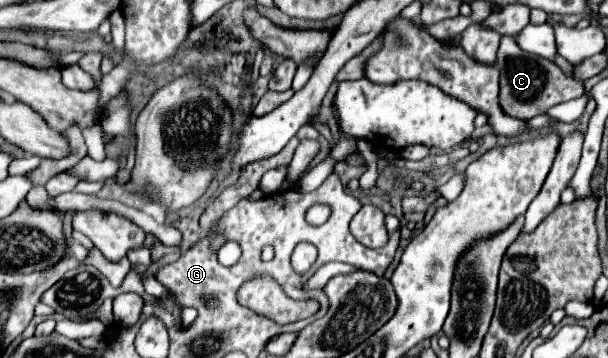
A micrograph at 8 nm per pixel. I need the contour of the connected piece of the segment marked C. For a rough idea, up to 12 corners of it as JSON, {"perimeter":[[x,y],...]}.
{"perimeter":[[502,37],[500,105],[528,121],[584,95],[582,81]]}

